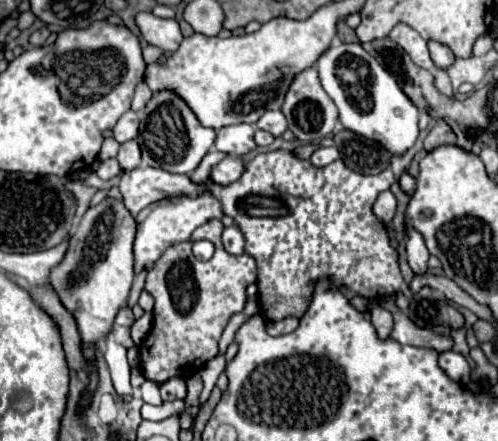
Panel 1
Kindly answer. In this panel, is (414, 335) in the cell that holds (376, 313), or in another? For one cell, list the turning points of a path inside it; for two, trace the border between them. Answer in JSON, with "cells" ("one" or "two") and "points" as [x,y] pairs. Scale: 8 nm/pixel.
{"cells":"two","points":[[378,306],[392,313],[394,324],[390,337]]}

